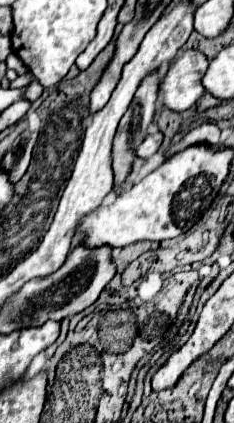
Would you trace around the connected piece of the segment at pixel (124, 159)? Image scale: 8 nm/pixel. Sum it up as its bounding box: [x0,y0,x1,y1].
[112,71,164,185]

